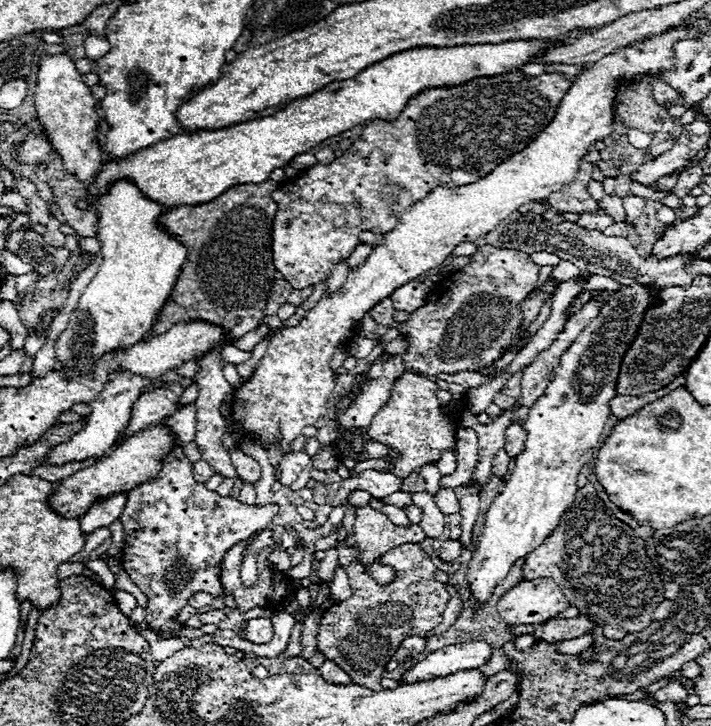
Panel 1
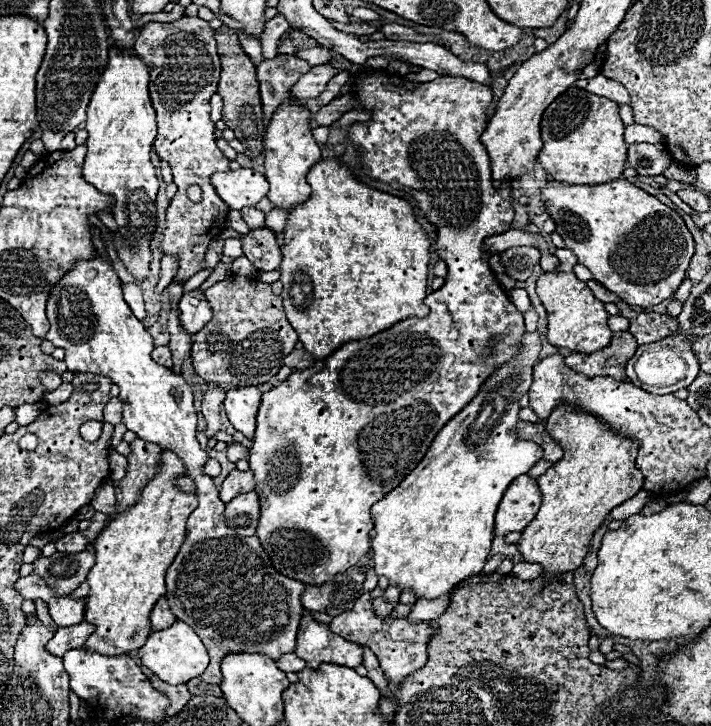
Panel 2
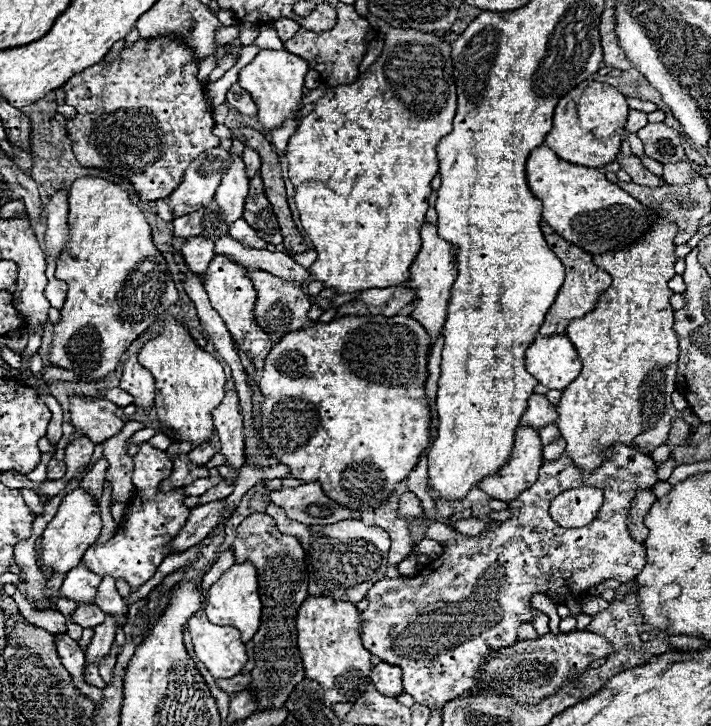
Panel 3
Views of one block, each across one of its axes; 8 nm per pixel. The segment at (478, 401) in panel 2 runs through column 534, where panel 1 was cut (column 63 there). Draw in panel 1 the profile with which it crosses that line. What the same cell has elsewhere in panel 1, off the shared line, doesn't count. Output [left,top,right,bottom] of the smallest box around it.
[46,182,188,466]

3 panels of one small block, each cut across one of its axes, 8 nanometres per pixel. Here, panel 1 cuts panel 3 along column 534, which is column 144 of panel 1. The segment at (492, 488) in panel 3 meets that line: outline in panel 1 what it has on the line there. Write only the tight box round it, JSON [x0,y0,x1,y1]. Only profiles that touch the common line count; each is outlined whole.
[50,426,178,518]

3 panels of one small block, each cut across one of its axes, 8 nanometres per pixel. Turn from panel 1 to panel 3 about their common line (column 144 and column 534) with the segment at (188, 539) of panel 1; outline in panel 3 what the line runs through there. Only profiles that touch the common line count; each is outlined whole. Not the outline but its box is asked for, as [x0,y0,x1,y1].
[362,446,658,710]

